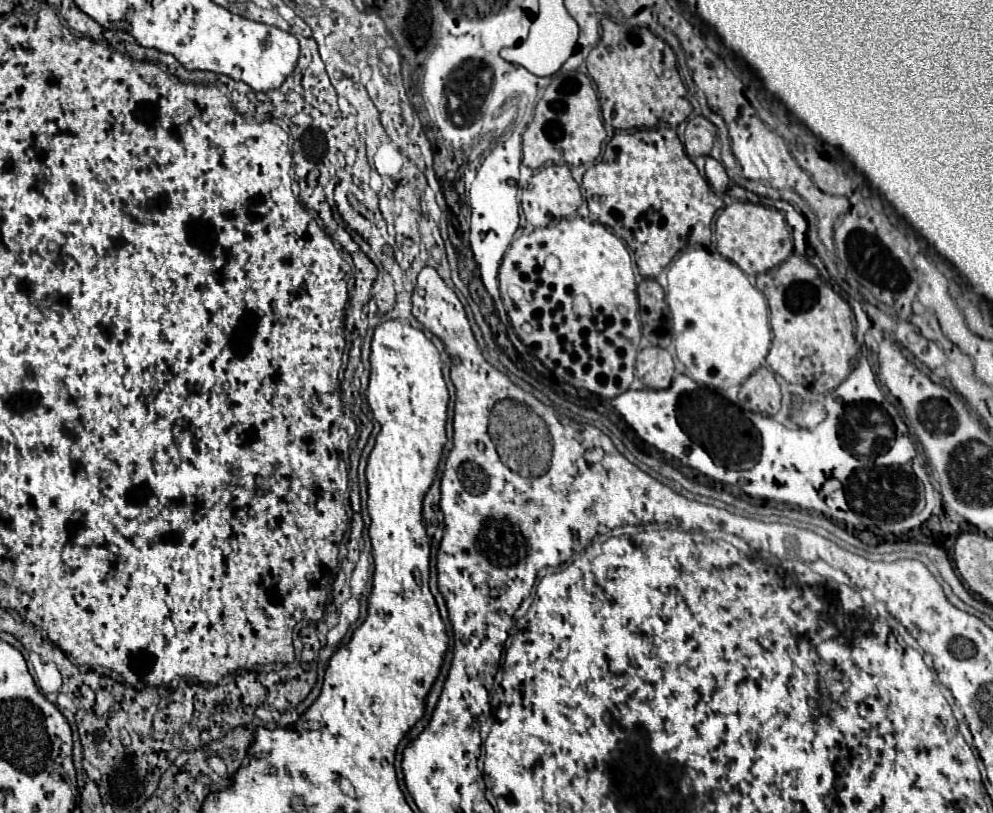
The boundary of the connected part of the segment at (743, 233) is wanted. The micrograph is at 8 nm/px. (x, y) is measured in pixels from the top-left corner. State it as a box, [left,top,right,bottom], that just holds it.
[714,202,794,276]

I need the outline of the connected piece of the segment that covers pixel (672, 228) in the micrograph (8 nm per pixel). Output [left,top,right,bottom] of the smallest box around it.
[582,128,724,278]

